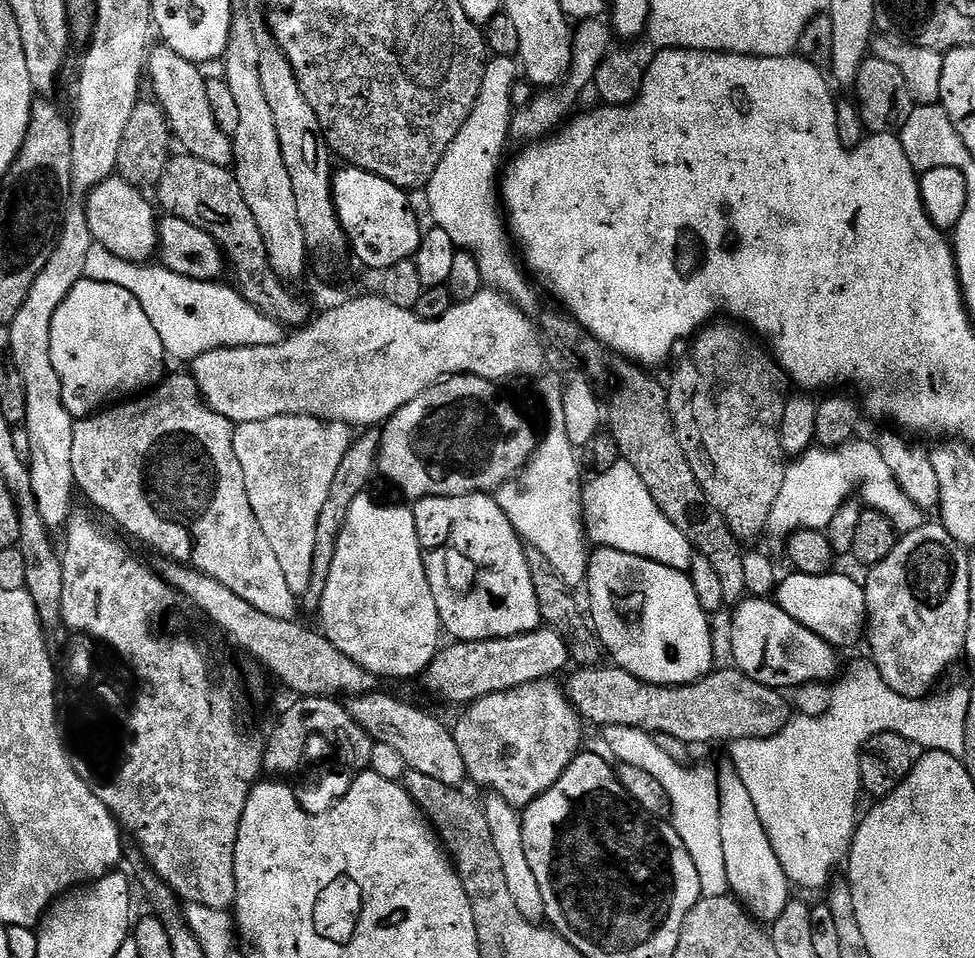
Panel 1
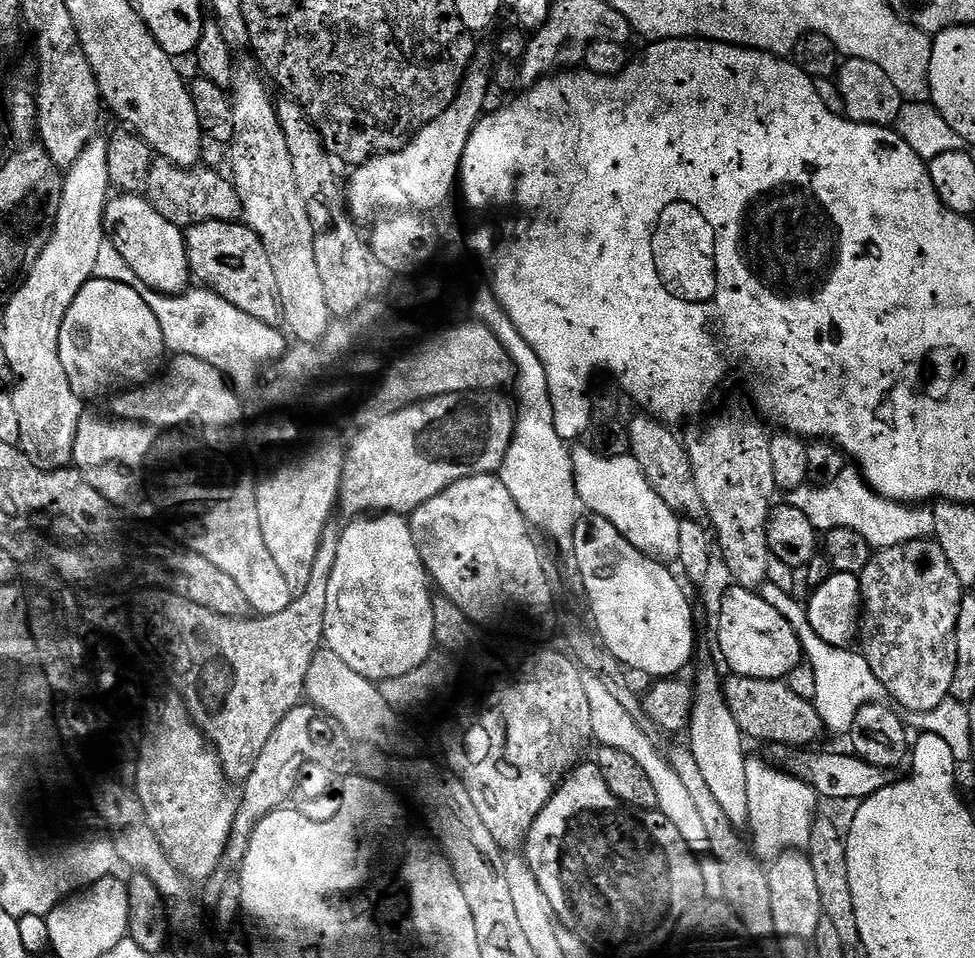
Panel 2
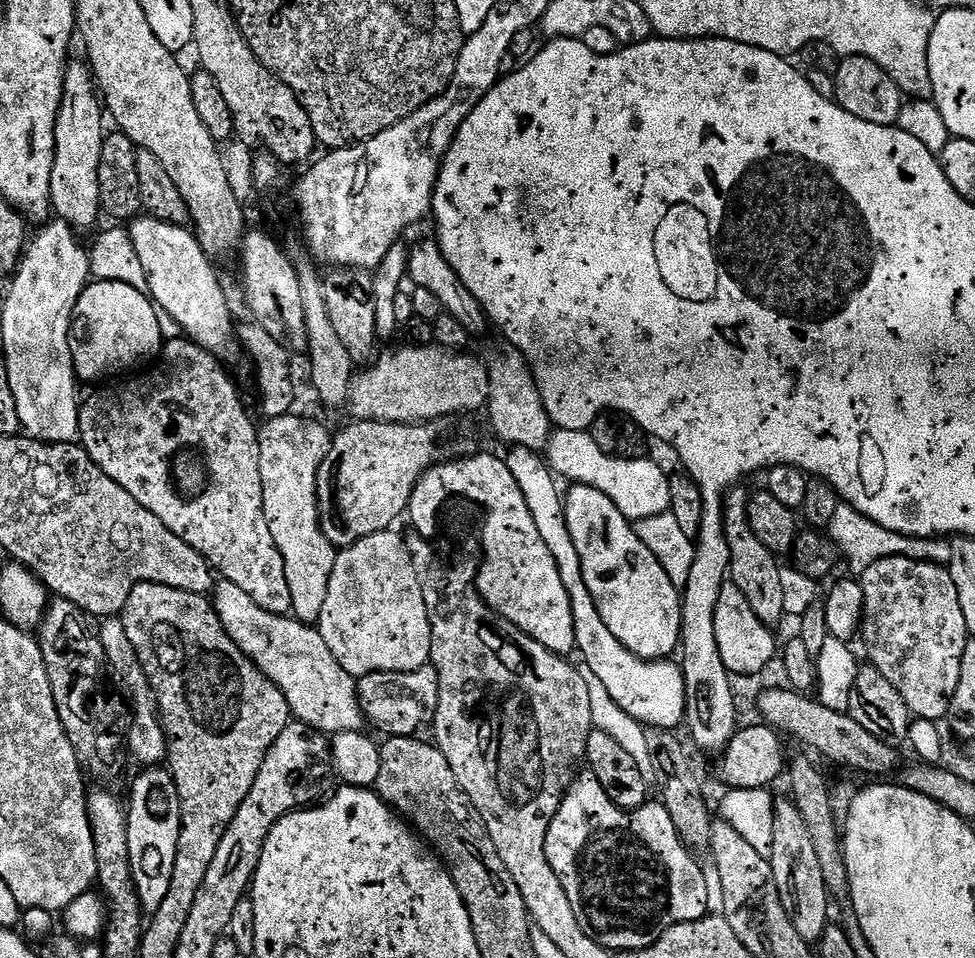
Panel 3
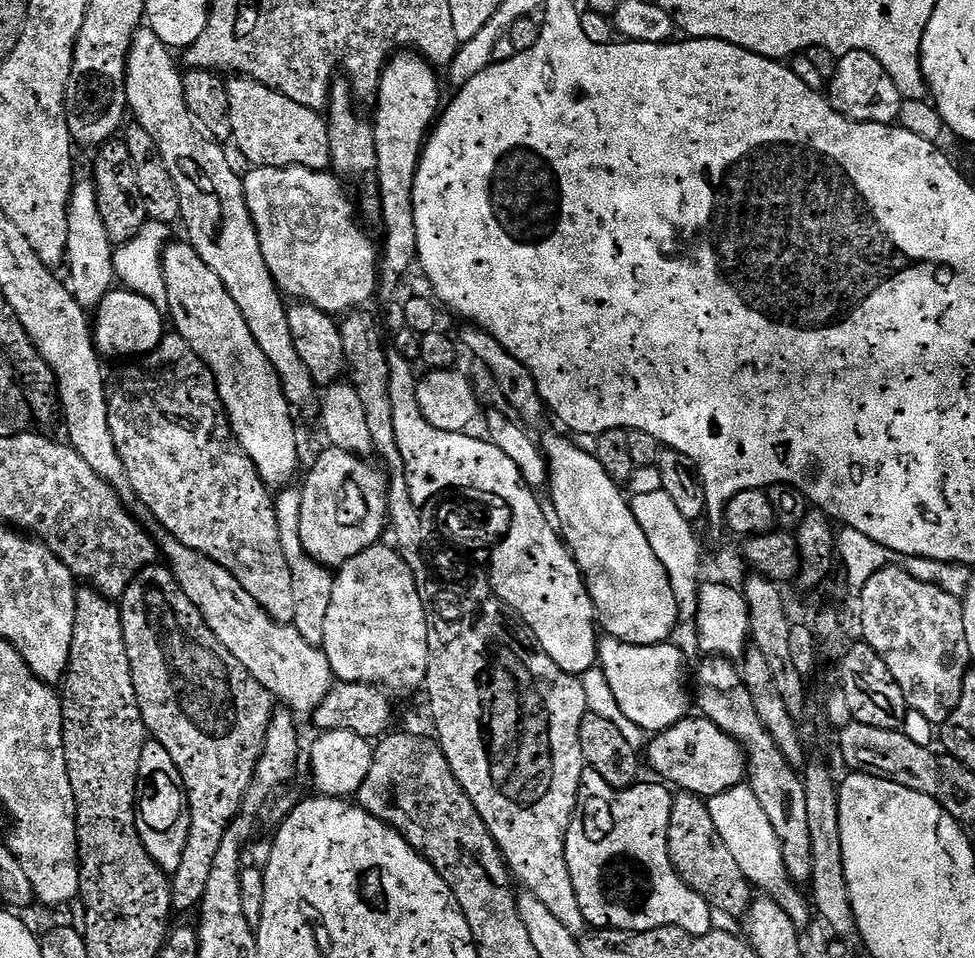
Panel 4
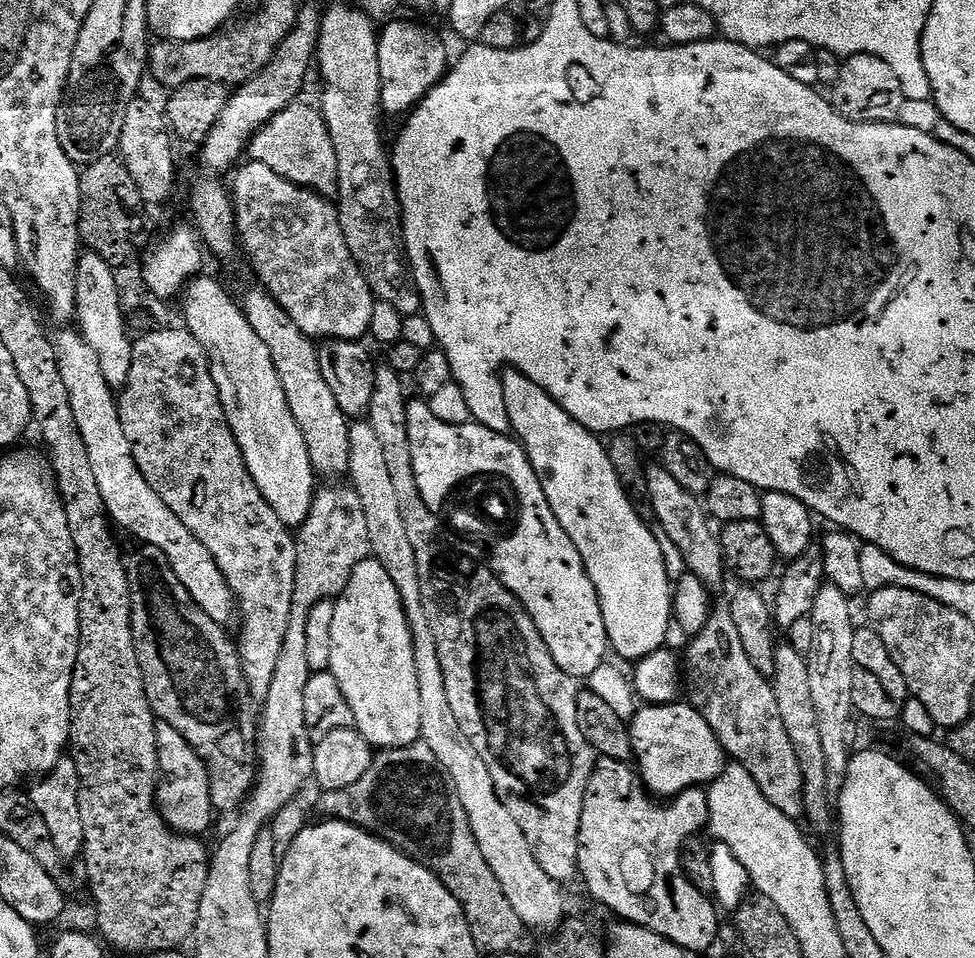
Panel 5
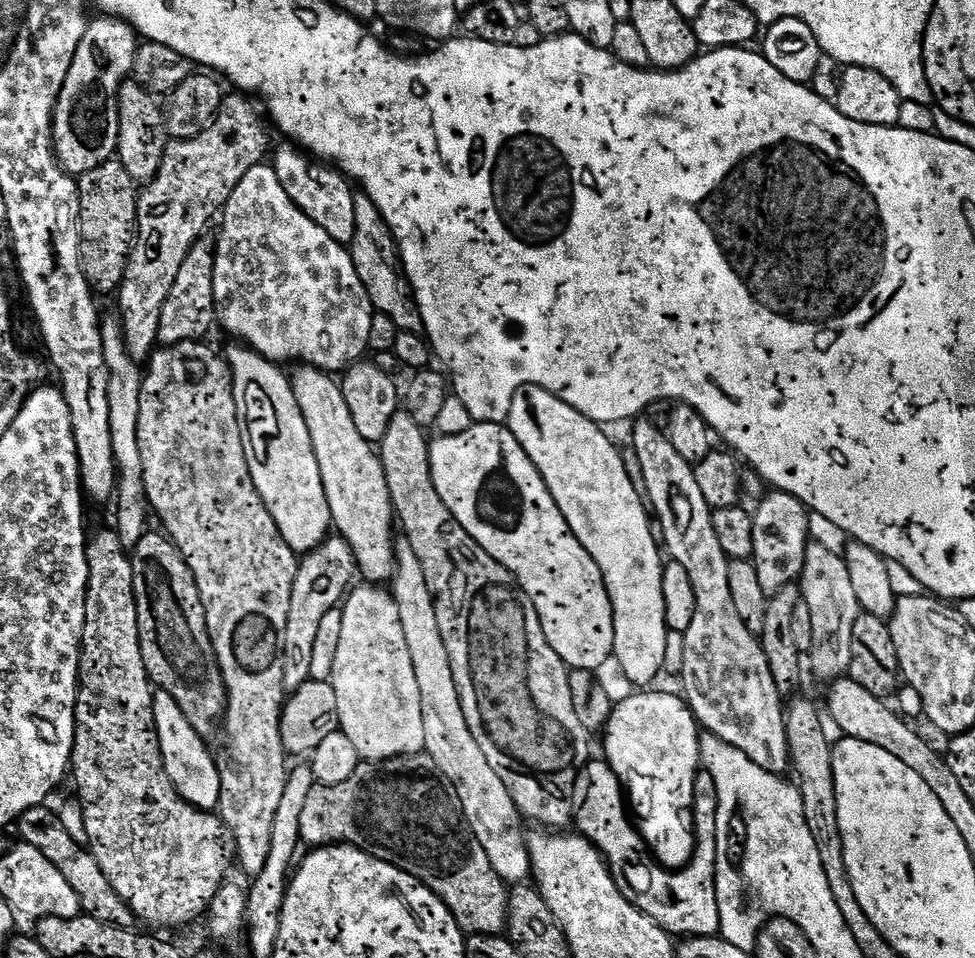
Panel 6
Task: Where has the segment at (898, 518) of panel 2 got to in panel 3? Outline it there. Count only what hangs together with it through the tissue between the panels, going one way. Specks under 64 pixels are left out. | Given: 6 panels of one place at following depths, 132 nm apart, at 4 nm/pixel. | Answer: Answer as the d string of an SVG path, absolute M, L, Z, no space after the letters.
M841 502L834 510L834 518L826 529L826 535L836 545L839 555L848 563L849 573L863 574L867 568L874 566L882 558L910 558L911 560L924 560L927 564L947 566L950 562L952 540L948 538L933 538L923 540L913 536L902 536L870 522L862 514L858 514L849 506Z

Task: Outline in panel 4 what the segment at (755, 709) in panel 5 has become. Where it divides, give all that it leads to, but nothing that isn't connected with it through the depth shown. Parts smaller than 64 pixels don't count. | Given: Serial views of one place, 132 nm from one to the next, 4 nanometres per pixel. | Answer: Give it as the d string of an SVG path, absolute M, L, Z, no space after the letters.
M710 656L701 659L694 672L694 704L705 720L729 735L740 744L747 757L746 783L752 789L754 798L762 802L774 834L778 834L782 846L782 862L788 871L788 877L797 886L804 886L812 878L812 859L810 858L810 826L806 819L806 790L801 773L792 768L782 758L782 750L774 743L774 738L762 724L754 710L753 699L743 684L739 667L731 659L723 656Z

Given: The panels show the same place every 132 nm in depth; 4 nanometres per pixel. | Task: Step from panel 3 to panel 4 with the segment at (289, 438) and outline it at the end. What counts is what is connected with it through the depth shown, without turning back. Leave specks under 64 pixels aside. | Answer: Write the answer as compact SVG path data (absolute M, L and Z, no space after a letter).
M288 486L283 489L281 496L275 497L276 518L278 522L278 542L282 544L282 554L290 572L290 591L294 594L294 618L291 625L310 642L310 646L321 647L326 638L326 614L330 611L330 594L334 594L335 575L323 564L319 564L302 546L300 533L300 511L302 498L300 488Z

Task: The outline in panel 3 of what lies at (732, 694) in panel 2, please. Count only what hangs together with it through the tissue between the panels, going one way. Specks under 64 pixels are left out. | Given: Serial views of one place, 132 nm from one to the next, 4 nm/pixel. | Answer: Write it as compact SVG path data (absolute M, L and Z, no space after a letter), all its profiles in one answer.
M790 689L766 690L757 700L757 708L765 725L785 737L793 736L794 739L801 740L806 747L817 752L817 757L825 756L832 764L841 764L864 776L876 776L872 778L888 778L892 771L897 771L896 763L901 754L897 749L874 738L874 734L866 734L864 727L858 726L858 722L854 722L854 718L847 712L830 710L811 695Z

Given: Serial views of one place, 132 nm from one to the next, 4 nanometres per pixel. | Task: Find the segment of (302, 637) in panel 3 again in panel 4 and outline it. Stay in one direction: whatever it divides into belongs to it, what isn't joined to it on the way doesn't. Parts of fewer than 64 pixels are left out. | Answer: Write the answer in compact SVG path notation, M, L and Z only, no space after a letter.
M161 535L158 548L168 555L166 567L172 571L172 577L178 582L182 594L194 602L198 614L210 626L214 638L246 666L246 670L267 692L283 707L293 713L311 714L322 702L334 683L332 667L326 658L323 647L315 648L298 634L291 624L279 624L272 620L246 590L242 590L242 582L230 574L218 562L190 550L182 542L170 535Z

